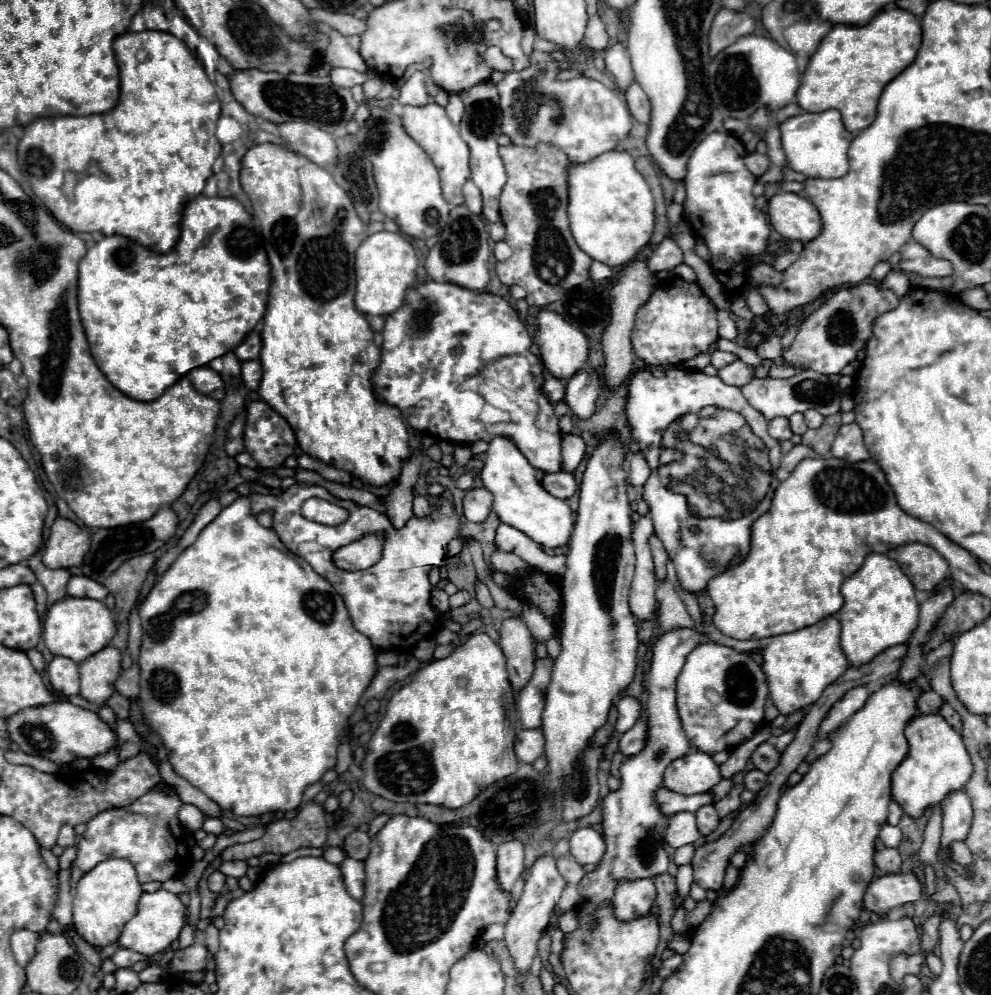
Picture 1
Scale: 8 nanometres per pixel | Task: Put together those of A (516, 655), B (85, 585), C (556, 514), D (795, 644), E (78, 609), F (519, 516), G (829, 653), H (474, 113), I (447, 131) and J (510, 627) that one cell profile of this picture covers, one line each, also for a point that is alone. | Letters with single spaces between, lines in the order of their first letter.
A J
B
C F
D G
E
H
I

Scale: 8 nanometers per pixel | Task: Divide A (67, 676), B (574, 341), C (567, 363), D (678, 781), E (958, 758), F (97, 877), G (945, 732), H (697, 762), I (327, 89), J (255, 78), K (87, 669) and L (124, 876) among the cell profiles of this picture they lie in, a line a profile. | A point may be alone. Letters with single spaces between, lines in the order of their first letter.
A
B C
D H
E G
F L
I J
K

